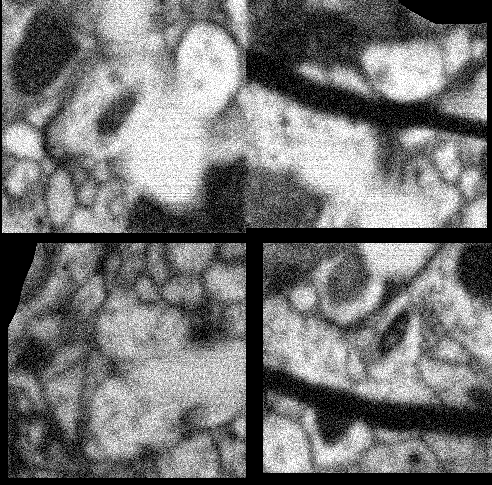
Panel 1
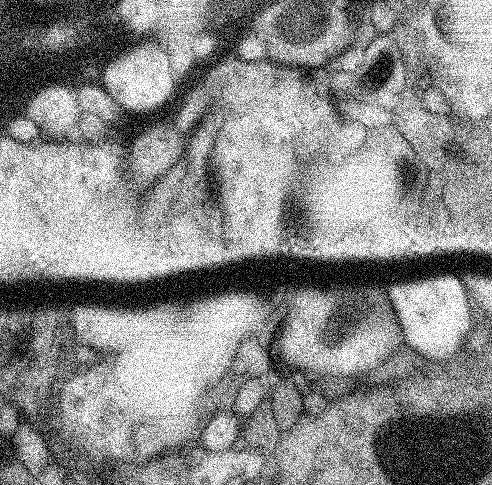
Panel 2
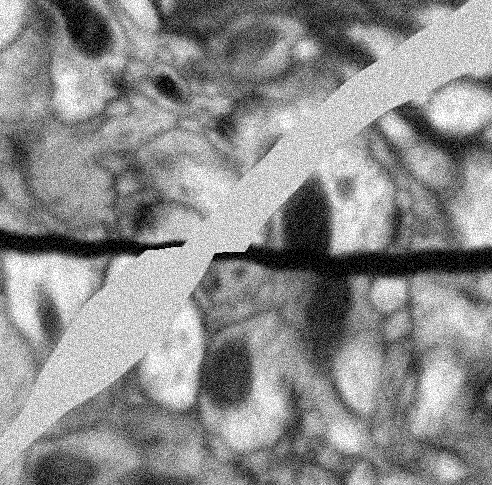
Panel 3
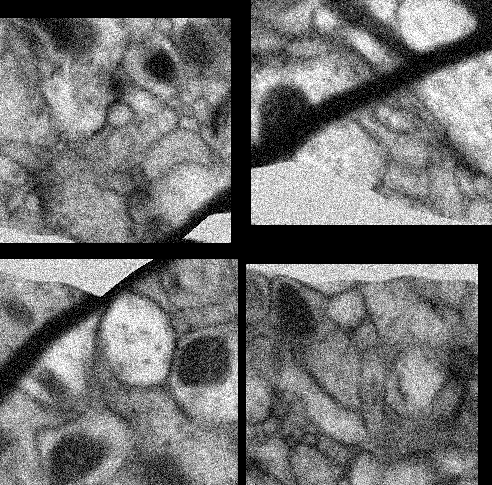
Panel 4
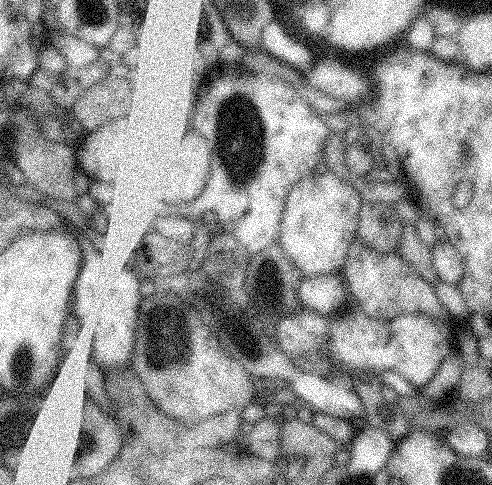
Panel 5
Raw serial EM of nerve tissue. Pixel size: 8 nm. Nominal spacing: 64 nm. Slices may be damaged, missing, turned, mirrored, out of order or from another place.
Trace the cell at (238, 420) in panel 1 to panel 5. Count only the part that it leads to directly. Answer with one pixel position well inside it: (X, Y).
(372, 452)

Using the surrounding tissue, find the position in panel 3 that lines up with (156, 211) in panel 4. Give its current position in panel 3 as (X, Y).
(145, 183)

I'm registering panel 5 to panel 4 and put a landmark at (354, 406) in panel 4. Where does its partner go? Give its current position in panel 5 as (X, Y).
(348, 385)

